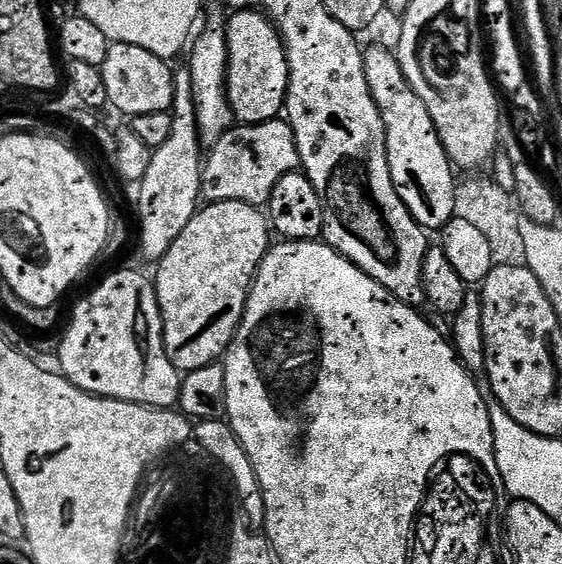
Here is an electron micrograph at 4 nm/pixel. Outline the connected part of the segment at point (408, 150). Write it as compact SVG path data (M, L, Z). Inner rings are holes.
M373 47L365 52L364 71L371 95L379 107L387 137L387 159L391 167L391 179L399 199L411 211L411 215L426 231L444 230L456 211L458 182L453 182L455 166L437 134L435 123L419 95L407 83L399 67L396 54L383 47Z

